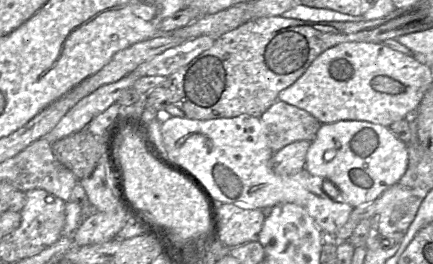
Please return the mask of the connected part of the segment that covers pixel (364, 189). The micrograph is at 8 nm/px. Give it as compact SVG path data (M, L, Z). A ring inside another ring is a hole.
M345 120L321 125L311 142L304 167L310 174L331 181L340 190L342 200L355 208L373 202L397 183L407 170L408 160L407 144L397 138L389 127L365 121Z

